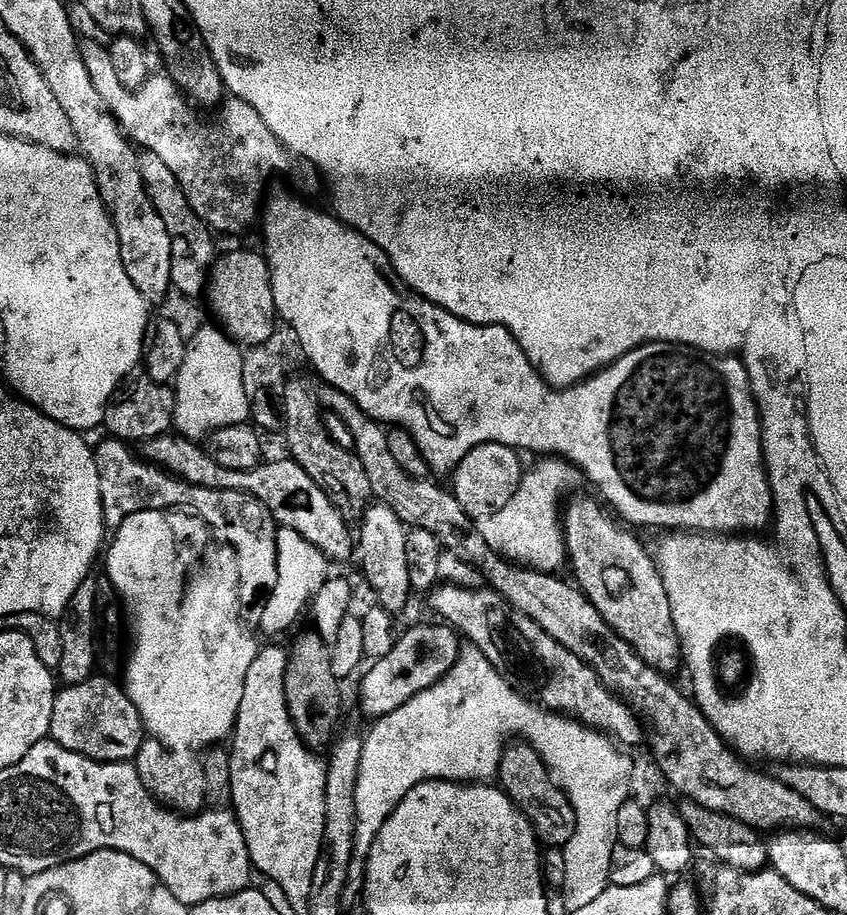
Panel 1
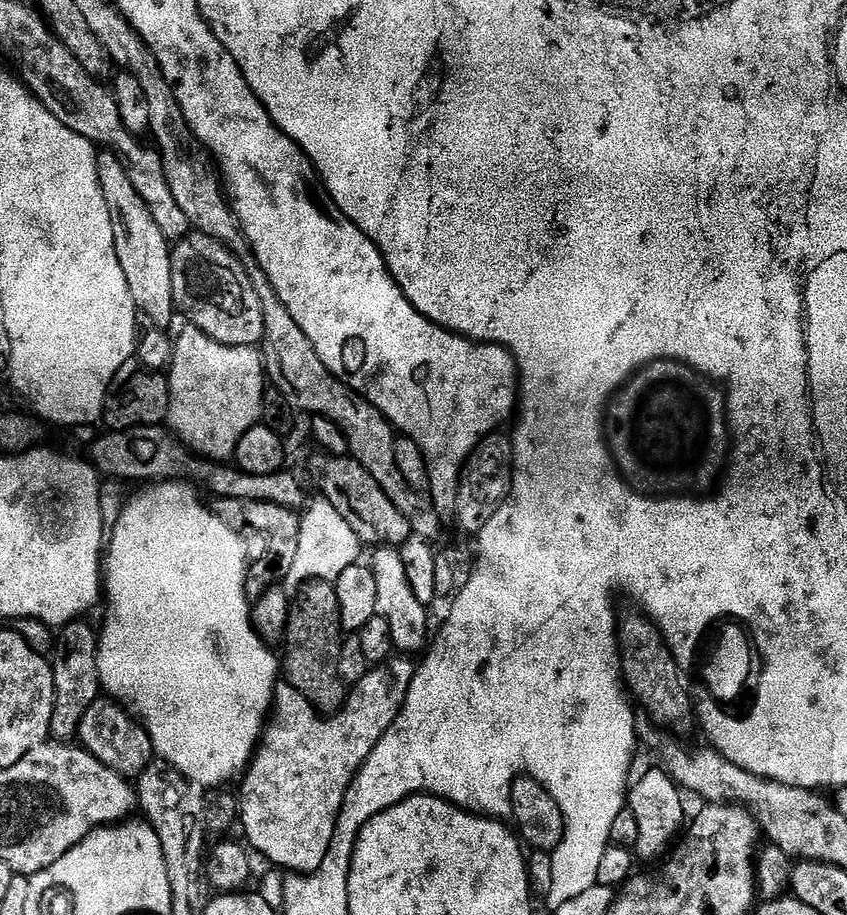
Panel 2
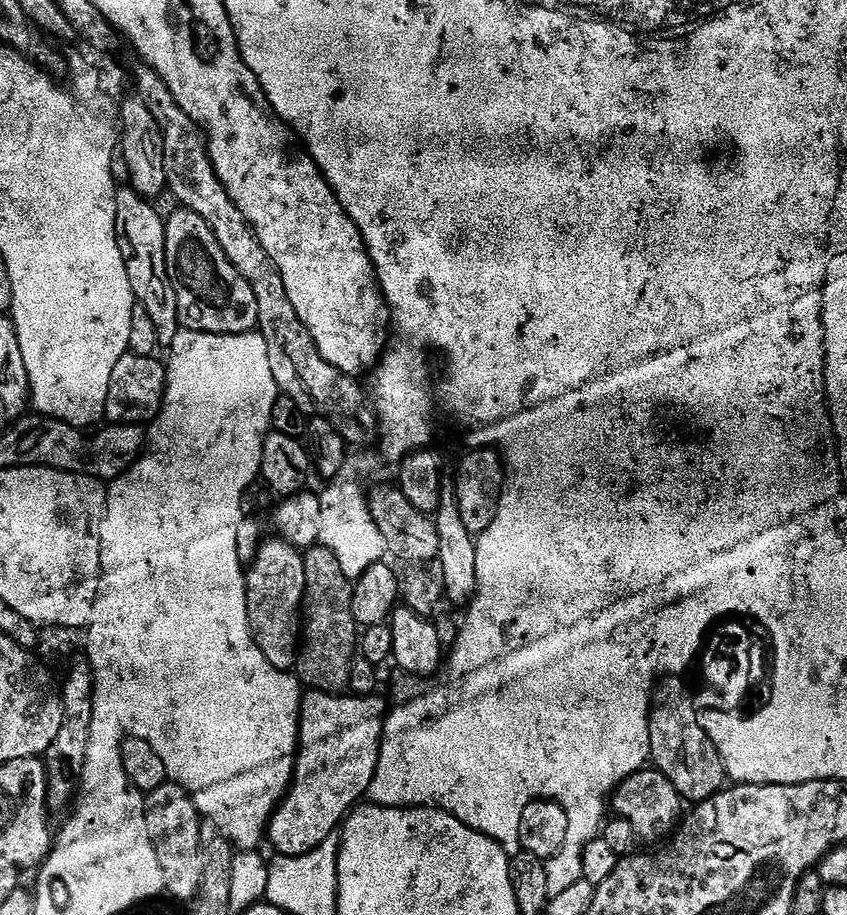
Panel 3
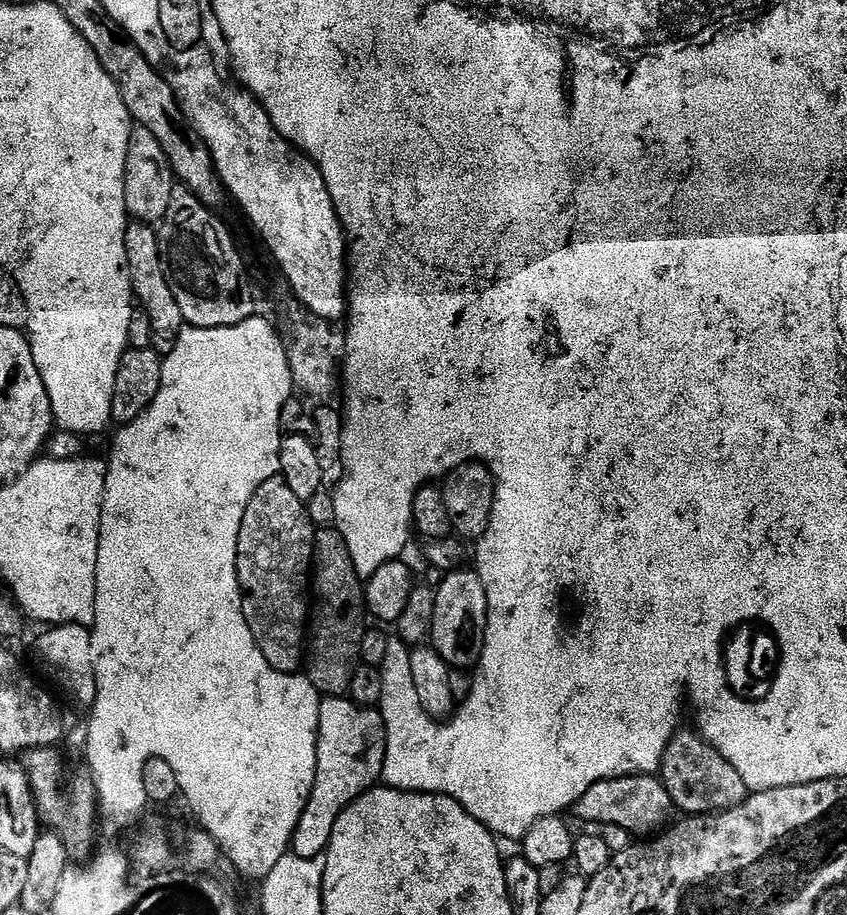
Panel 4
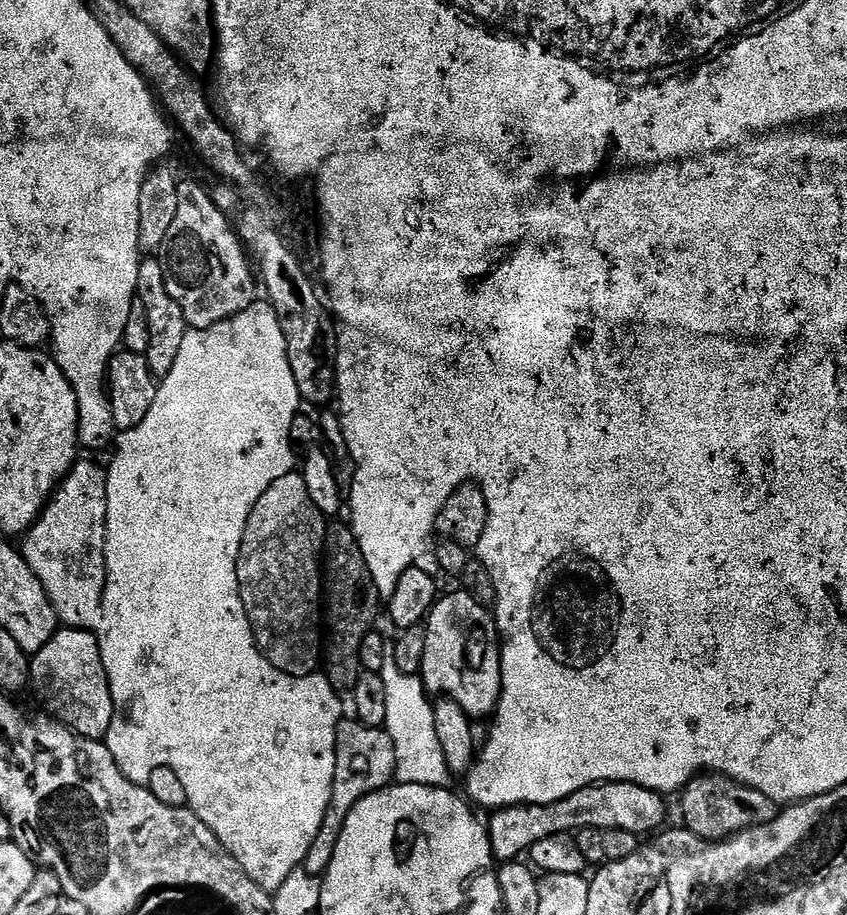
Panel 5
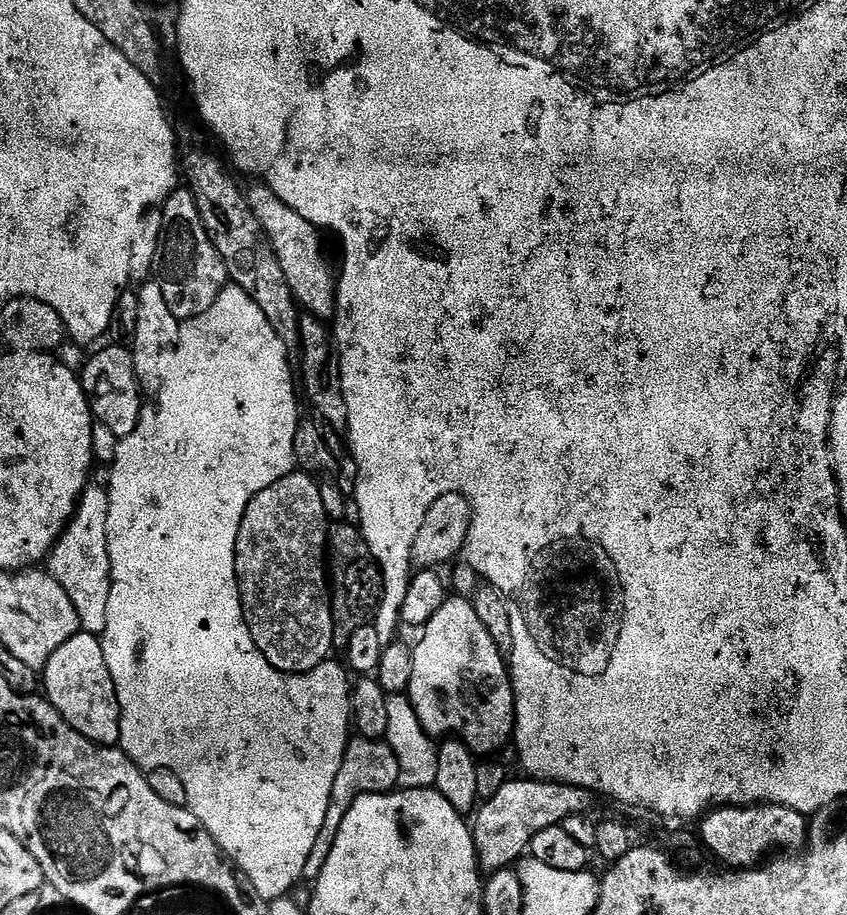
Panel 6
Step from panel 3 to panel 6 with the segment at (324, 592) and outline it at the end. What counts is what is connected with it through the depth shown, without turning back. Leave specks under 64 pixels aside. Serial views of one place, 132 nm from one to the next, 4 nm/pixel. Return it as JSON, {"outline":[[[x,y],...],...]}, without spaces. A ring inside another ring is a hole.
{"outline":[[[336,522],[328,529],[327,559],[330,561],[330,595],[332,597],[332,617],[334,618],[334,638],[336,644],[348,643],[350,634],[358,630],[358,626],[366,626],[373,619],[376,607],[380,604],[382,581],[380,568],[376,559],[364,541],[355,523]]]}

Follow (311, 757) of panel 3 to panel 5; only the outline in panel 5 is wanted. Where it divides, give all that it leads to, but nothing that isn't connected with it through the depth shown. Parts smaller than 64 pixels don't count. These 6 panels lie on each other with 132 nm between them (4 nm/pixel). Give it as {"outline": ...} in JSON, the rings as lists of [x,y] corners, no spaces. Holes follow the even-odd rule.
{"outline":[[[355,718],[341,719],[336,728],[336,765],[334,766],[334,786],[326,816],[320,833],[308,851],[302,868],[311,876],[319,877],[328,868],[338,834],[344,825],[346,814],[363,796],[377,792],[393,783],[395,777],[395,748],[391,736],[384,728],[375,728]]]}

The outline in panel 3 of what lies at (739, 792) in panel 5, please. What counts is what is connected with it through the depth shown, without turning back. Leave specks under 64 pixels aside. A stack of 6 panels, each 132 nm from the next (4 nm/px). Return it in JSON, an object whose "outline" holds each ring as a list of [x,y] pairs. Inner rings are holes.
{"outline":[[[665,676],[655,685],[648,713],[648,737],[652,751],[650,760],[655,771],[662,773],[670,786],[678,790],[681,801],[708,800],[724,791],[724,759],[718,754],[709,729],[700,725],[692,693],[680,676]]]}

